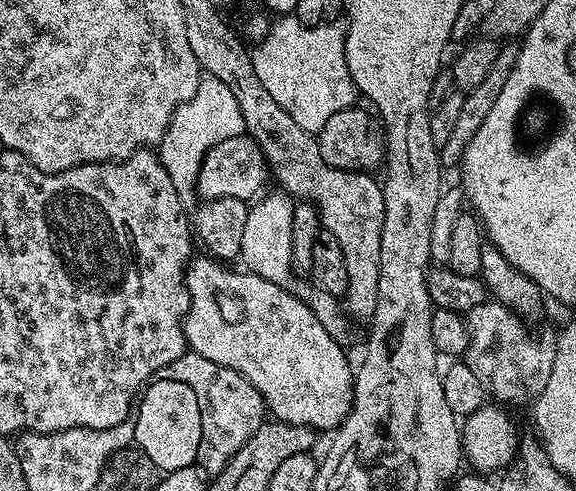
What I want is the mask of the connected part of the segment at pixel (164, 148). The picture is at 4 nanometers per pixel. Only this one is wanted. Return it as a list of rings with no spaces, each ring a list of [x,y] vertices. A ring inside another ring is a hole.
[[[202,76],[199,89],[191,101],[185,102],[172,115],[168,133],[158,144],[157,152],[180,203],[191,207],[197,201],[197,183],[204,155],[217,143],[244,134],[245,122],[231,89],[213,76]]]

